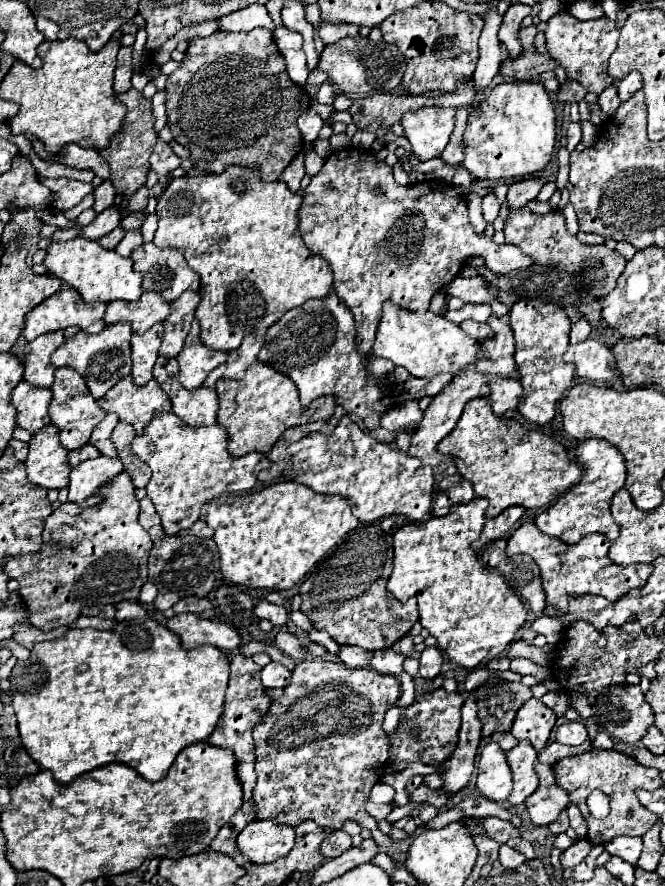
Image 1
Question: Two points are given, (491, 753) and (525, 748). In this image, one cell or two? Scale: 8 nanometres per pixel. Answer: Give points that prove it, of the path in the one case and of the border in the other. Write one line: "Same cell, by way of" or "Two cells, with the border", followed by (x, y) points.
Two cells, with the border (506, 753), (506, 758), (508, 764), (510, 765), (510, 770), (513, 774), (513, 790), (510, 794), (510, 797), (508, 798), (508, 801)

